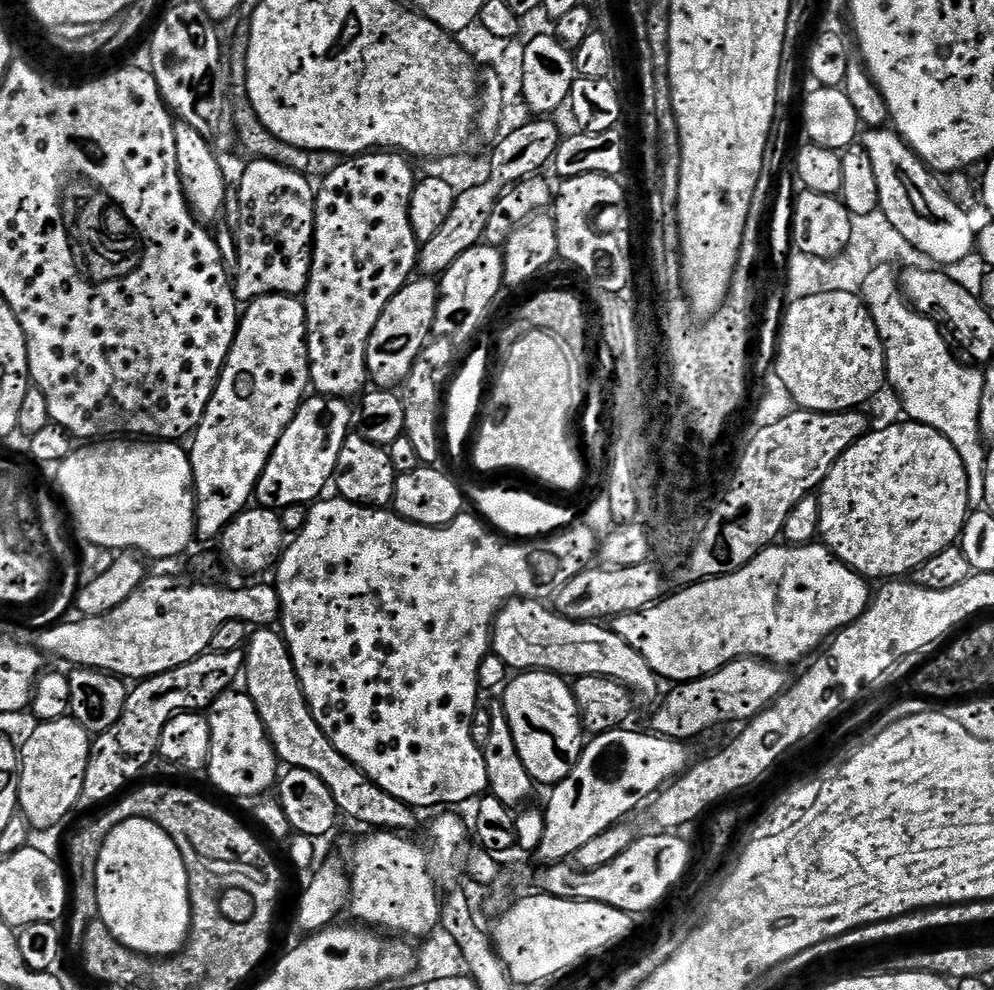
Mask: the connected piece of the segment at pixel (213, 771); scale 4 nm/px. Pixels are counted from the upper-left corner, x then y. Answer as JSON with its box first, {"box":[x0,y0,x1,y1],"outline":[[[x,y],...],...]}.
{"box":[206,690,278,797],"outline":[[[229,690],[223,692],[217,700],[206,709],[210,726],[210,758],[206,775],[220,792],[228,796],[263,797],[277,787],[278,757],[272,739],[268,737],[266,726],[248,697],[247,691]]]}

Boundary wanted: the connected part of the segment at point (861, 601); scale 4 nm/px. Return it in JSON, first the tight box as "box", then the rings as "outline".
{"box":[610,542,872,684],"outline":[[[813,542],[811,544],[789,545],[781,544],[768,545],[758,555],[756,555],[742,570],[735,571],[732,575],[716,576],[710,580],[702,580],[692,585],[682,588],[678,594],[671,594],[649,608],[638,612],[628,612],[626,615],[615,616],[610,622],[613,632],[622,637],[634,650],[644,656],[651,670],[653,670],[661,679],[670,680],[669,683],[677,684],[690,682],[706,675],[716,672],[728,663],[738,658],[757,658],[759,660],[772,663],[776,666],[785,666],[784,664],[794,664],[800,661],[803,656],[808,655],[816,649],[822,640],[827,641],[832,635],[839,630],[852,624],[856,619],[865,613],[871,603],[872,588],[869,581],[859,572],[853,571],[852,568],[845,566],[831,551],[827,545]]]}

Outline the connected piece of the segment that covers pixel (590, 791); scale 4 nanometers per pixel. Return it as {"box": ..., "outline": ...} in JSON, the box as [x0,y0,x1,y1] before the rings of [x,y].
{"box":[535,726,689,865],"outline":[[[621,726],[609,732],[597,732],[584,745],[584,752],[578,758],[571,774],[551,789],[548,796],[548,808],[543,809],[544,833],[542,842],[535,850],[537,857],[544,859],[545,865],[558,864],[575,857],[586,842],[598,838],[602,830],[613,828],[649,798],[655,797],[661,788],[676,779],[689,767],[689,745],[682,740],[655,735],[651,731],[631,732],[628,726]]]}

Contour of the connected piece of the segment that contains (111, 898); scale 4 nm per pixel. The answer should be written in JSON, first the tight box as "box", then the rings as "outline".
{"box":[94,818,192,958],"outline":[[[134,818],[133,820],[122,822],[113,828],[112,833],[105,838],[104,845],[100,851],[94,889],[97,898],[99,920],[109,927],[110,934],[113,935],[113,938],[128,947],[131,952],[137,952],[140,956],[167,958],[181,952],[185,944],[188,943],[188,937],[192,931],[192,903],[190,902],[190,894],[188,893],[188,871],[186,870],[186,862],[182,858],[178,846],[174,846],[172,839],[154,822],[143,820],[142,818]]]}

